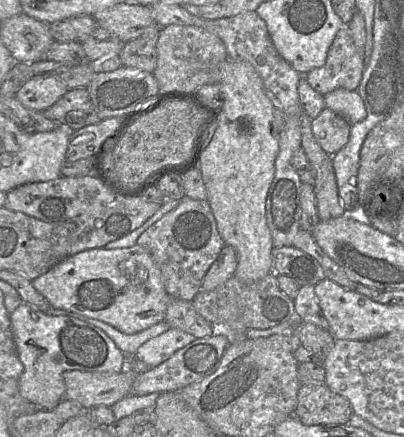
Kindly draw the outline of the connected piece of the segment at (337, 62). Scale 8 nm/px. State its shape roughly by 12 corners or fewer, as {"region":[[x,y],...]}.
{"region":[[348,26],[337,32],[322,67],[305,74],[322,95],[357,91],[364,54]]}

